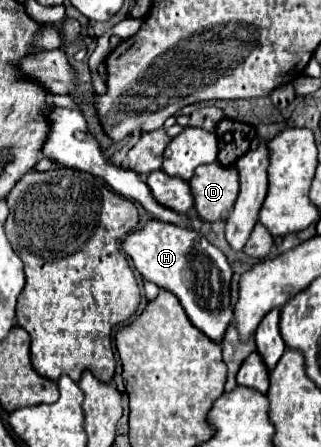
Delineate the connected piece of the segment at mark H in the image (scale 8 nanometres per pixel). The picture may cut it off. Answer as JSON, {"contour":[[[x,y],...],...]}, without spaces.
{"contour":[[[153,219],[141,231],[127,235],[123,241],[123,251],[133,259],[135,269],[145,281],[173,293],[185,309],[189,321],[211,341],[221,343],[221,337],[233,319],[233,305],[229,299],[233,271],[227,257],[215,245],[193,229]]]}

